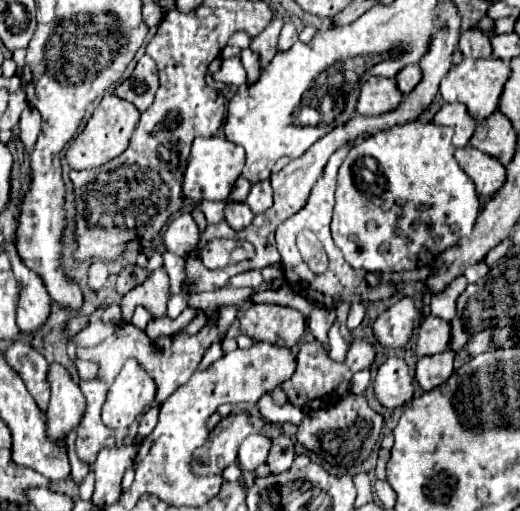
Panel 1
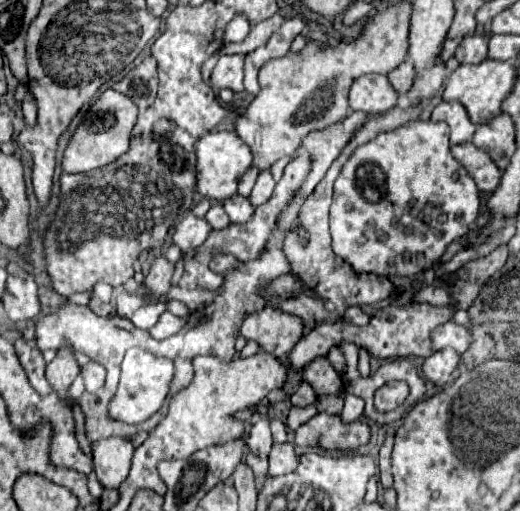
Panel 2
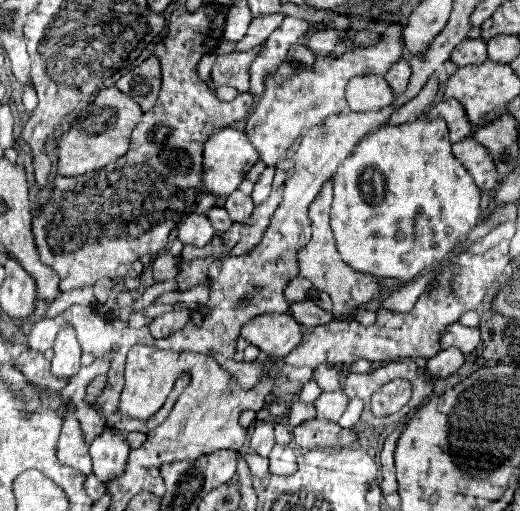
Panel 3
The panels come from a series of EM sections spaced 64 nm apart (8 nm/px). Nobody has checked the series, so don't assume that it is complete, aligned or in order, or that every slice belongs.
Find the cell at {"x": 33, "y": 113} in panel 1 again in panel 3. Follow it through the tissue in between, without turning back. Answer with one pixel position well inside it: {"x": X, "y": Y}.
{"x": 30, "y": 98}

